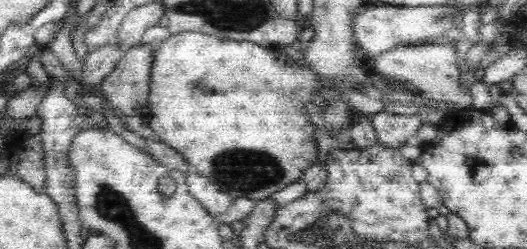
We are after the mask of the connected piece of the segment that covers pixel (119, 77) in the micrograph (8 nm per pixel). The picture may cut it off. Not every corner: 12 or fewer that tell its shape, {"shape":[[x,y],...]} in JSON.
{"shape":[[157,44],[117,61],[98,89],[126,117],[148,117]]}

